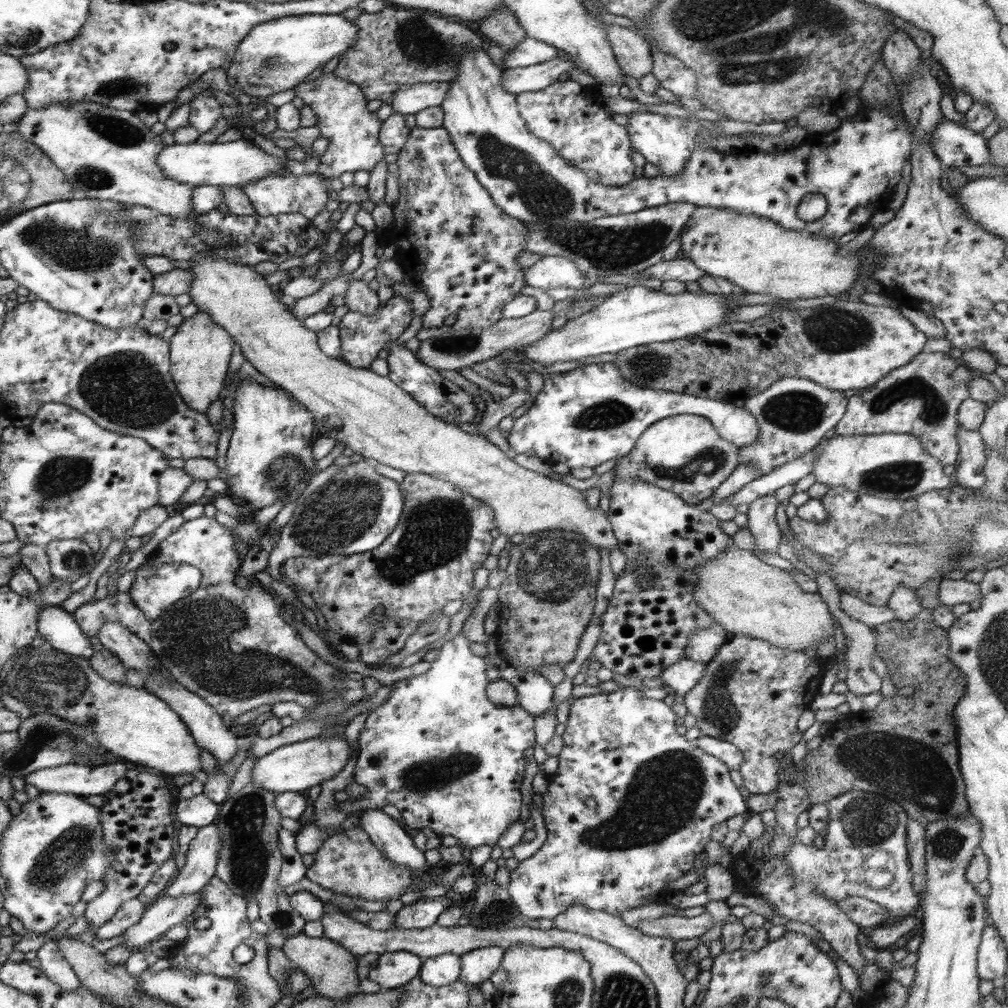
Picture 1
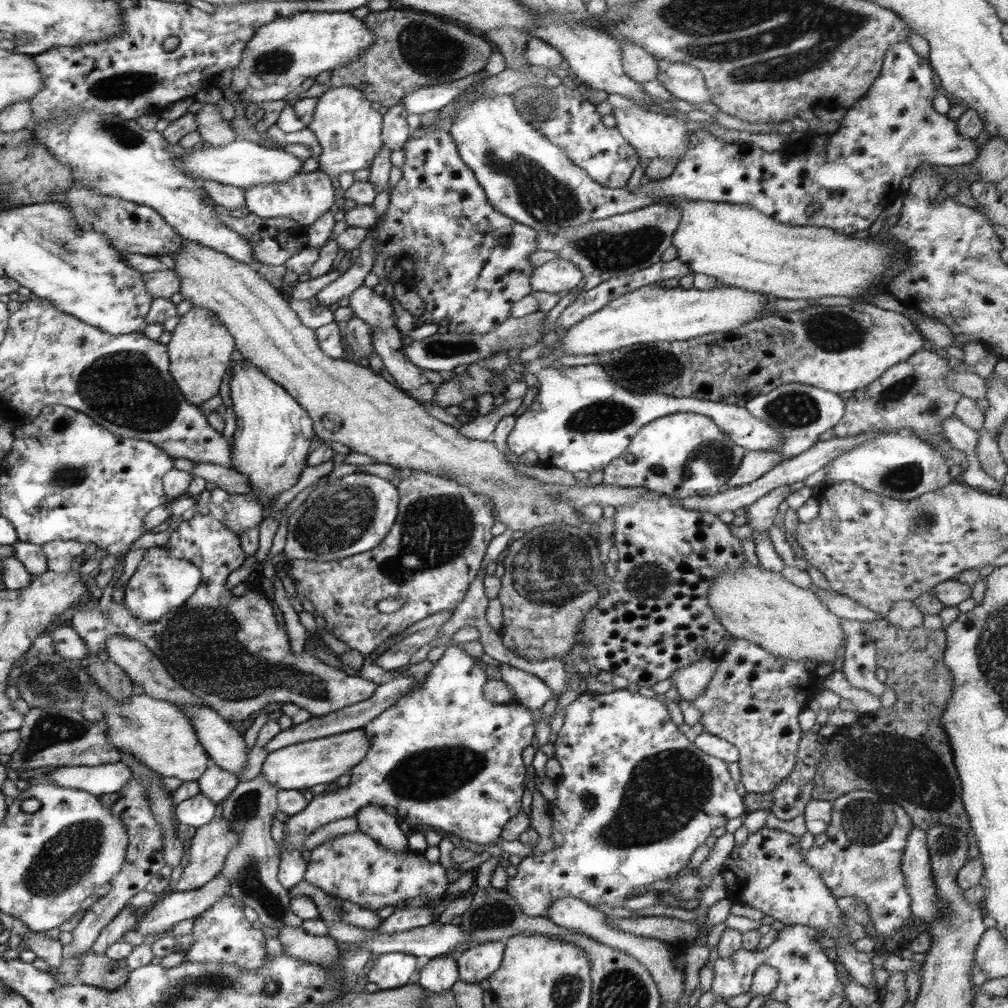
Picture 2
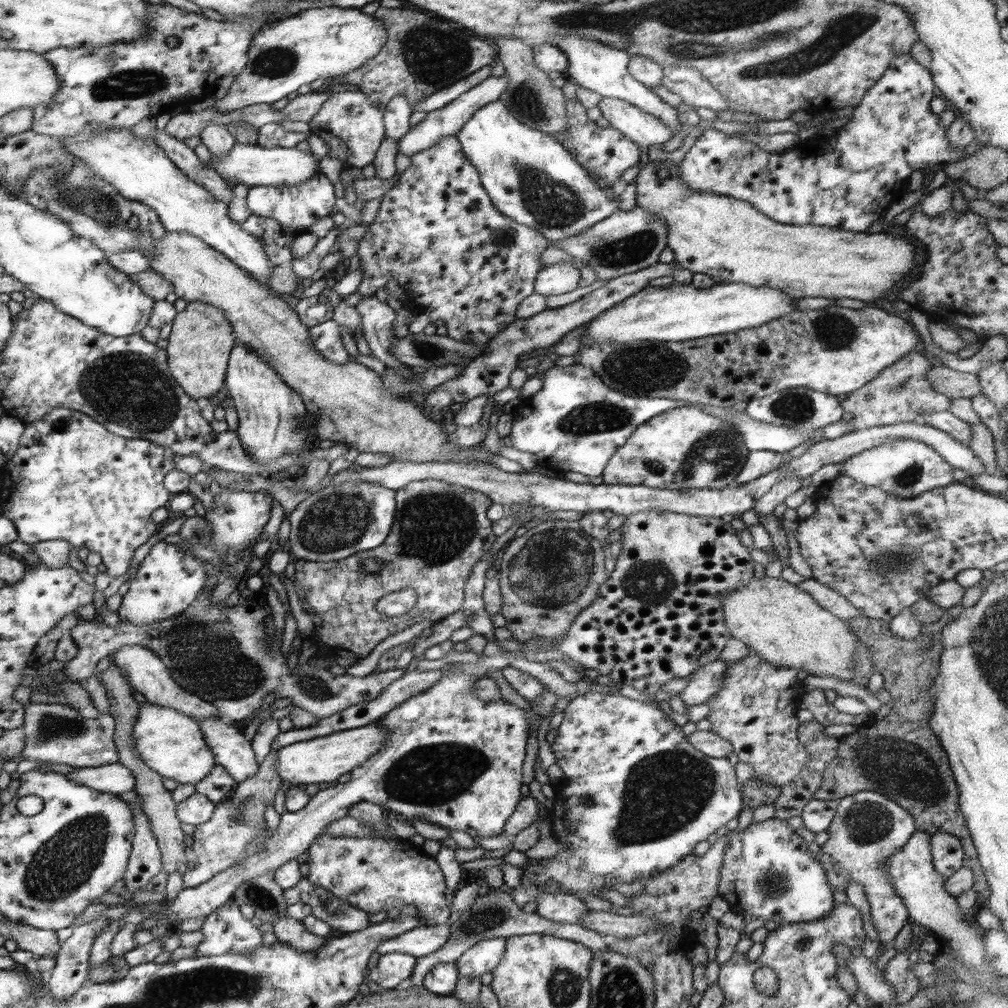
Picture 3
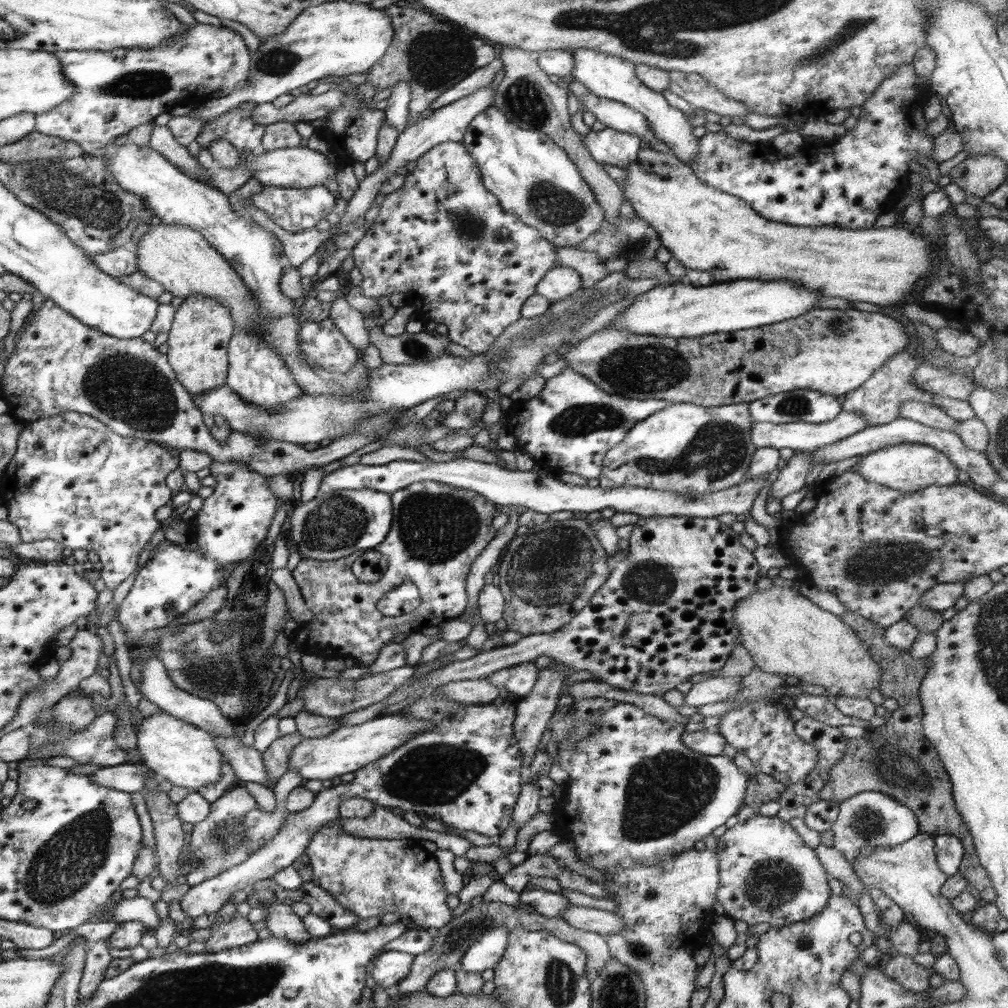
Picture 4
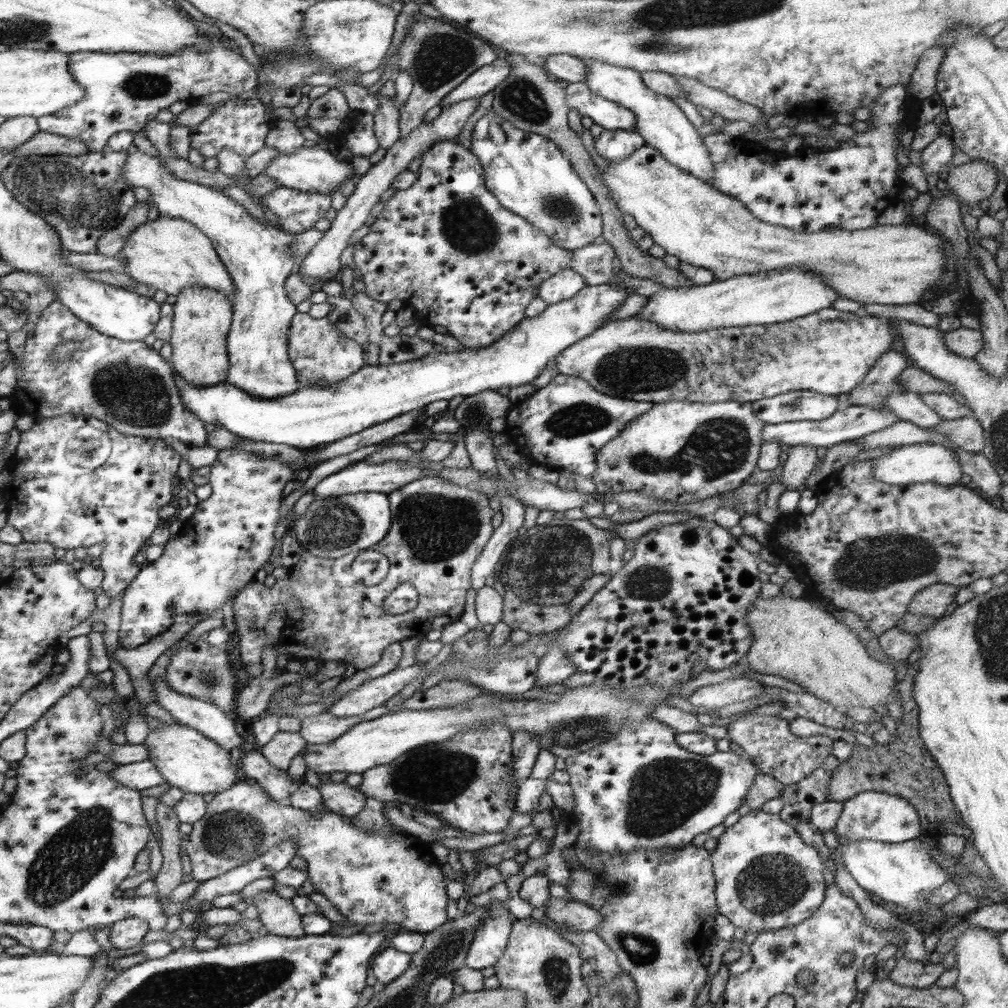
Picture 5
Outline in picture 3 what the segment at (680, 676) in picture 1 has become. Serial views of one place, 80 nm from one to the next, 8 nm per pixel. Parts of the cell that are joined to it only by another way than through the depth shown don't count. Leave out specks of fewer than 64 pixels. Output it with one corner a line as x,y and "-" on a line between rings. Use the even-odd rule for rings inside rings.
718,659
693,672
688,685
680,692
682,702
688,706
708,702
723,687
725,671
725,662

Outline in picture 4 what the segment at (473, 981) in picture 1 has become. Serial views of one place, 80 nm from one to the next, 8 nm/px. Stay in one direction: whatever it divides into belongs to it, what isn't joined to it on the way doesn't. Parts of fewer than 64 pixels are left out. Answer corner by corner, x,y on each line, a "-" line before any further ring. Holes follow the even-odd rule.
492,928
480,935
461,957
461,967
471,973
482,973
494,968
506,952
506,928

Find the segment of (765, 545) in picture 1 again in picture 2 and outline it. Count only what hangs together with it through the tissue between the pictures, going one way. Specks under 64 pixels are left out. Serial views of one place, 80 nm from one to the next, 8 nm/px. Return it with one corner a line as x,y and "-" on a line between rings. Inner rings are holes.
788,485
779,486
748,506
746,511
750,514
750,528
754,531
762,531
769,536
769,528
774,525
778,505
784,502
790,493

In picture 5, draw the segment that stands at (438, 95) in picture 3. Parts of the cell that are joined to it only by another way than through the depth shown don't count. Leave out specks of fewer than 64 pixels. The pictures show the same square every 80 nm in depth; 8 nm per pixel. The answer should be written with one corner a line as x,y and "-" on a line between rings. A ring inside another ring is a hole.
498,56
494,62
481,66
468,78
465,78
442,99
440,106
446,107
458,101
480,98
490,91
494,91
499,84
502,84
509,77
511,72
512,67
509,60

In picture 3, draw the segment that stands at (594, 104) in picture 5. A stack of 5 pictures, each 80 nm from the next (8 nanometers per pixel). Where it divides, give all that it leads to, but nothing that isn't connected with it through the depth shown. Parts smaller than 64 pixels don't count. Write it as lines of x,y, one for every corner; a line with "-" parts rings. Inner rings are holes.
602,98
597,104
604,118
615,128
630,137
642,151
651,146
661,148
676,132
666,126
659,118
632,106
629,102

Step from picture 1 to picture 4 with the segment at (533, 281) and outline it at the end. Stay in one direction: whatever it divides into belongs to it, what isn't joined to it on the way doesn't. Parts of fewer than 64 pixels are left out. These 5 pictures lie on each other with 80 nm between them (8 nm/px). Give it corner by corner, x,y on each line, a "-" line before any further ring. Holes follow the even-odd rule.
560,266
551,268
536,285
536,294
551,304
574,294
582,287
581,276
573,269

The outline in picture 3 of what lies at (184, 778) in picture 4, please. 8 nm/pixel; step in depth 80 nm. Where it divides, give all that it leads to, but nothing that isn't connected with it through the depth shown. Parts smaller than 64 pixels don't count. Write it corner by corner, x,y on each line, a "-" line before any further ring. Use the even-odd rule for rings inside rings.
146,701
139,708
132,732
142,760
164,779
174,780
179,785
196,785
218,764
199,722
177,710

